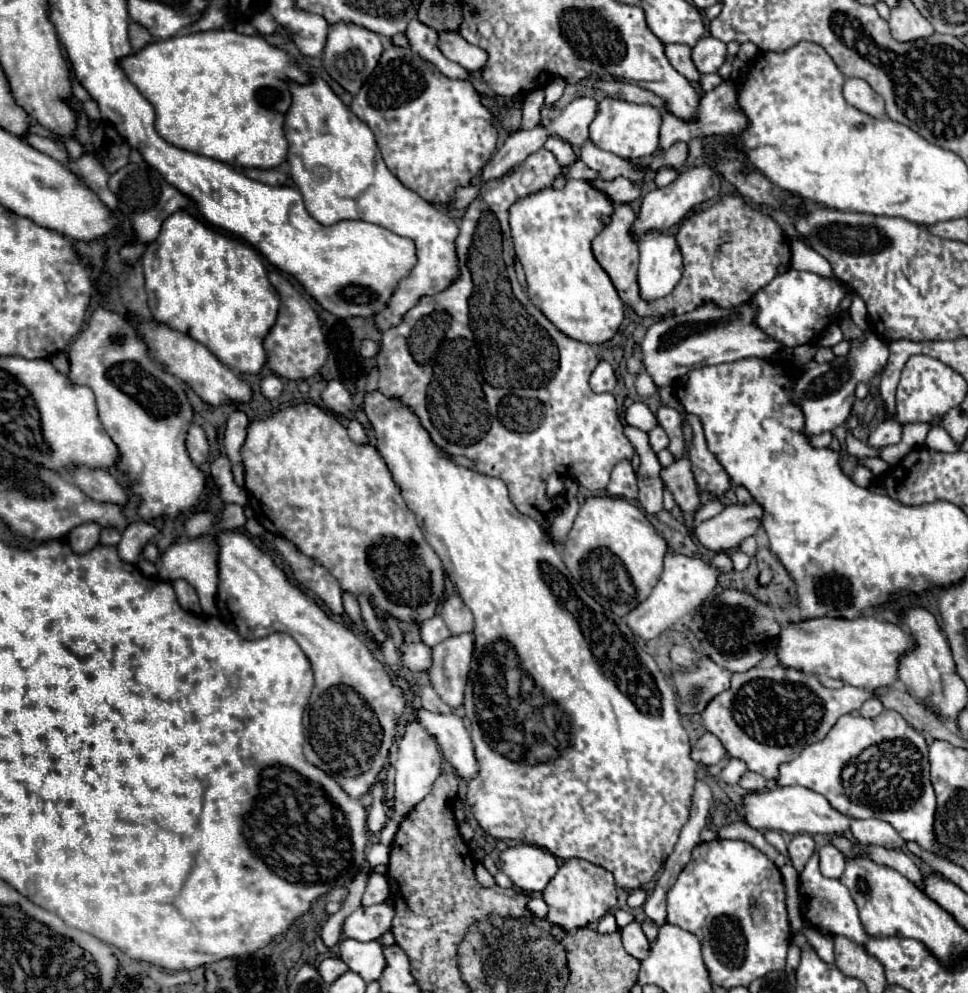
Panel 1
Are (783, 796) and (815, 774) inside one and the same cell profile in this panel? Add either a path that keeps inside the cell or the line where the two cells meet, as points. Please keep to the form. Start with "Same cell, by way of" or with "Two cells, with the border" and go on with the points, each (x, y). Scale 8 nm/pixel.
Two cells, with the border (776, 786), (802, 786), (816, 791), (816, 793), (821, 793), (834, 806), (834, 809), (849, 814), (853, 819)

